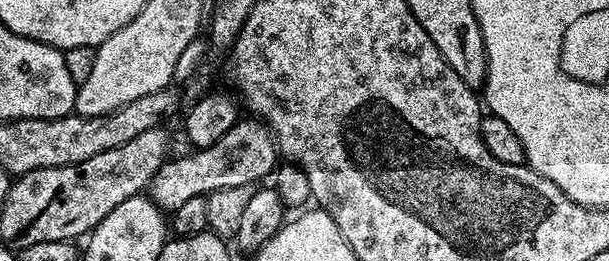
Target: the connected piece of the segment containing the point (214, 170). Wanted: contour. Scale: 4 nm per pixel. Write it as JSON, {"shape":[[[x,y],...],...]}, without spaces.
{"shape":[[[246,117],[234,124],[216,145],[199,147],[182,155],[178,160],[163,163],[160,170],[151,180],[148,195],[163,212],[172,213],[184,205],[184,201],[192,201],[192,197],[205,197],[213,191],[228,189],[236,185],[258,185],[262,179],[275,170],[280,159],[280,152],[275,144],[274,136],[265,122],[254,117]]]}

